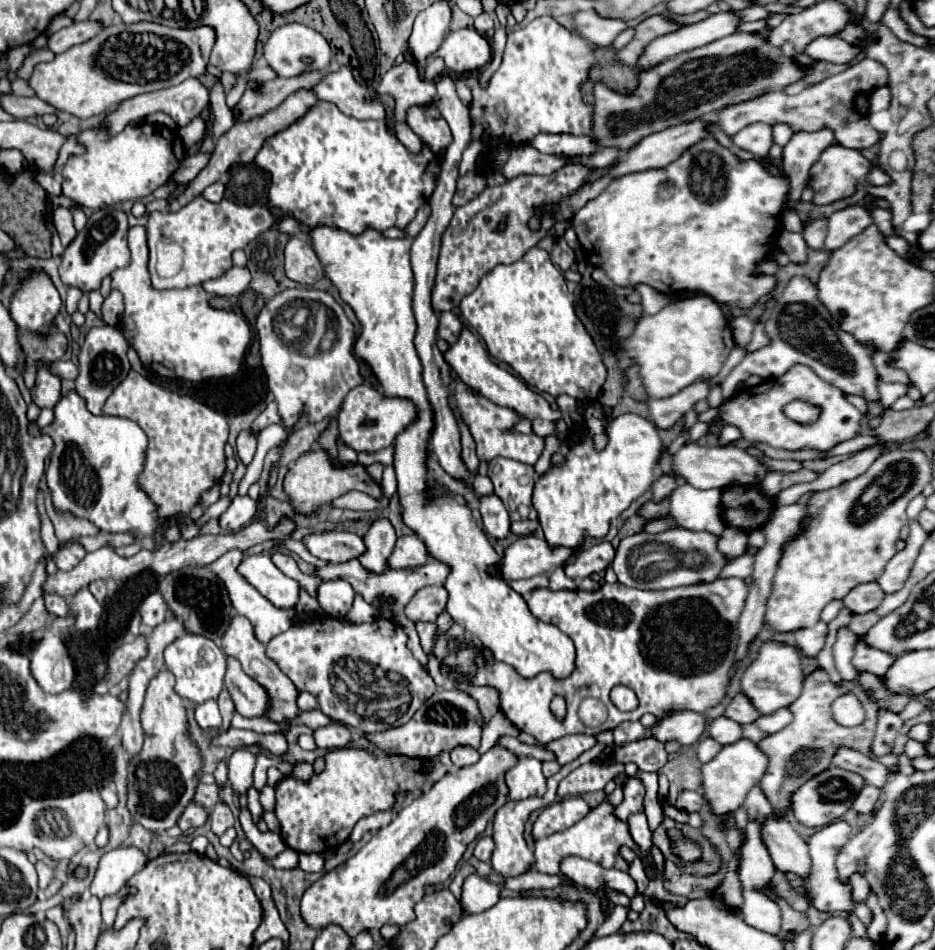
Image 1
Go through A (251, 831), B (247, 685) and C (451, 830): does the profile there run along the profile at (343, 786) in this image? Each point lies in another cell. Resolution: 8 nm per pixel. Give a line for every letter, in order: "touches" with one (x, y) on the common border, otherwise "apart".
A: touches (284, 840)
B: apart
C: touches (424, 789)

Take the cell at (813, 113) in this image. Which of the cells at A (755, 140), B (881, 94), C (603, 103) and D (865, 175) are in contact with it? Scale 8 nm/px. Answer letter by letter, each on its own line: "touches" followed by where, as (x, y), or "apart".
A: touches (752, 123)
B: touches (870, 96)
C: touches (750, 99)
D: touches (847, 147)

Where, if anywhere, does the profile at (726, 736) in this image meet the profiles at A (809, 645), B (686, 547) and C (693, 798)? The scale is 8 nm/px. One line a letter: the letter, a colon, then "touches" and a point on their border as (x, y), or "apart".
A: apart
B: apart
C: apart

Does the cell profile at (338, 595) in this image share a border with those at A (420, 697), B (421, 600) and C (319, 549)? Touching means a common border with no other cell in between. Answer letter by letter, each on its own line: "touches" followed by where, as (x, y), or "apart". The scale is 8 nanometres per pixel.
A: touches (335, 618)
B: apart
C: apart

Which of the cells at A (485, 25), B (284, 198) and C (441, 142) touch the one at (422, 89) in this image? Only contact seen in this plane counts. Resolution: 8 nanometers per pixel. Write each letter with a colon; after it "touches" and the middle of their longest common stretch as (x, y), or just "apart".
A: apart
B: touches (405, 145)
C: touches (407, 122)

